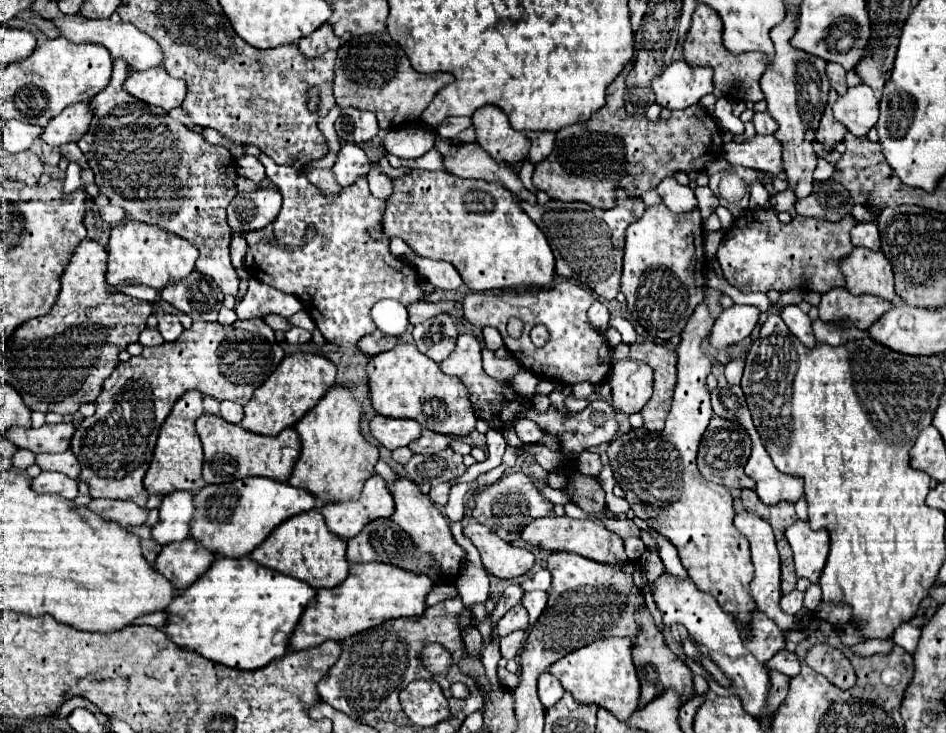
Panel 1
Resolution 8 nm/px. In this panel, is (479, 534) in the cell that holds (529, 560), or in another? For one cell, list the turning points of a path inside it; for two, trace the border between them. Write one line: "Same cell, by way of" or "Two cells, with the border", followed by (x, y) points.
Same cell, by way of (502, 554)

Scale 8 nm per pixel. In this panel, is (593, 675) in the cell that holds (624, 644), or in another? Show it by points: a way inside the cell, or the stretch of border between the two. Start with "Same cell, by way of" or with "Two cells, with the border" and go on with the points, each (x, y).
Same cell, by way of (616, 658)

